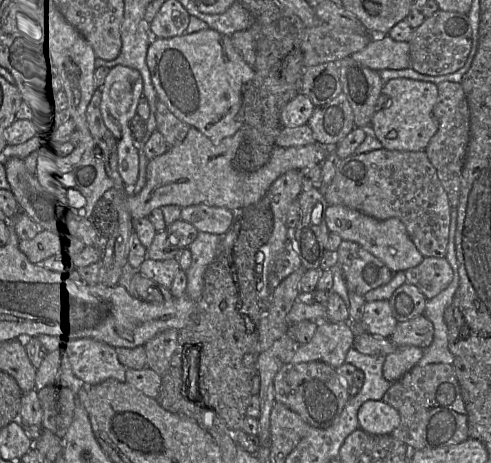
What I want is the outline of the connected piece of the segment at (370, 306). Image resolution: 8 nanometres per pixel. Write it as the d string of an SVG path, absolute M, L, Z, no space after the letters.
M387 300L366 302L357 331L365 331L376 337L390 338L398 324Z

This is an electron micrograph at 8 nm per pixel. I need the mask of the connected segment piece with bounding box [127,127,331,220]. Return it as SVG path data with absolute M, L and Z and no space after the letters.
M190 127L184 140L169 148L164 154L149 160L145 186L138 193L127 194L127 205L133 219L148 217L156 209L167 205L181 208L204 204L225 207L233 212L257 203L267 193L271 184L289 170L302 170L322 164L328 148L317 142L314 144L283 148L275 146L269 161L255 171L243 171L235 164L235 159L244 144L244 130L224 138L219 143L211 141L195 127Z

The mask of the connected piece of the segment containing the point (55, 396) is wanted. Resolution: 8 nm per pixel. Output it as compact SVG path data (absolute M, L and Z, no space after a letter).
M48 385L37 391L42 410L41 427L63 440L78 405L78 388Z

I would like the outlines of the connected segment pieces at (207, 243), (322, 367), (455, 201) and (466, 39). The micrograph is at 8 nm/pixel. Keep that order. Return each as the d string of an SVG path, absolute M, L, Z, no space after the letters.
M199 232L197 238L188 247L192 254L192 263L186 271L188 279L186 294L194 301L198 302L202 295L206 270L218 254L222 237Z
M318 361L283 365L274 378L274 394L277 402L297 413L310 426L321 429L330 427L339 418L351 398L349 386L336 369Z
M442 82L437 86L438 99L433 108L433 115L438 121L438 130L424 152L436 169L437 176L448 196L450 207L453 209L459 205L461 175L469 142L469 105L461 83Z
M437 10L413 30L408 42L411 67L428 76L451 74L464 66L472 46L472 28L467 14Z

